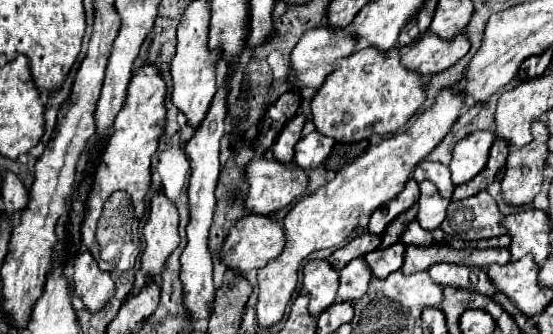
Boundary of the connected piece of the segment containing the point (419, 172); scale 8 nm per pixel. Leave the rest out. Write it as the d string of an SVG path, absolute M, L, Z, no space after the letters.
M421 161L413 171L413 179L417 183L431 181L443 199L451 199L451 193L455 189L455 185L451 183L449 167L441 163L433 163L433 161Z

